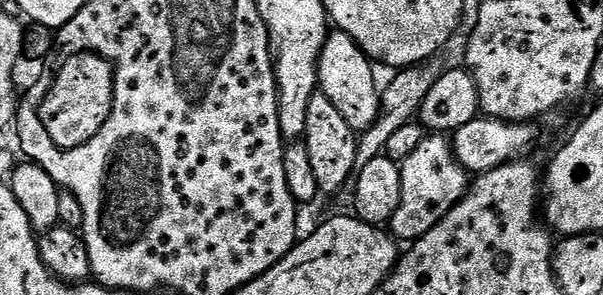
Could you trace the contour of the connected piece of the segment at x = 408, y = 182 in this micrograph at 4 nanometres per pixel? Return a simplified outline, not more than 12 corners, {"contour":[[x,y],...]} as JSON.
{"contour":[[429,135],[400,162],[388,228],[417,241],[459,202],[471,177],[453,142]]}

